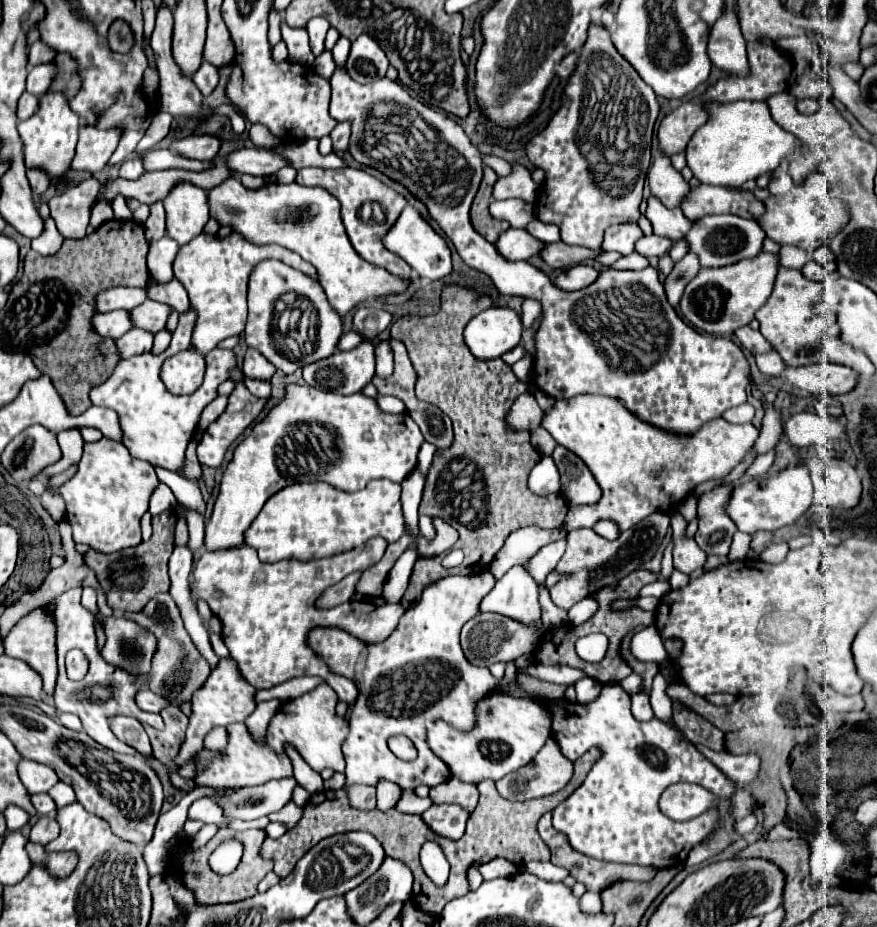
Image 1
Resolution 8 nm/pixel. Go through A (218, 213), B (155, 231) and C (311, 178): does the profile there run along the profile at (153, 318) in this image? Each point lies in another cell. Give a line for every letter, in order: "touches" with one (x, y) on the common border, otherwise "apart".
A: apart
B: apart
C: apart

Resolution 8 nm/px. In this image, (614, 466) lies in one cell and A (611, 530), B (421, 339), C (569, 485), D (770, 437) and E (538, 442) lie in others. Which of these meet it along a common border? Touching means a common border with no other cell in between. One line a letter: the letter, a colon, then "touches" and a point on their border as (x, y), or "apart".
A: touches (611, 521)
B: touches (565, 516)
C: touches (589, 471)
D: touches (755, 441)
E: touches (549, 434)

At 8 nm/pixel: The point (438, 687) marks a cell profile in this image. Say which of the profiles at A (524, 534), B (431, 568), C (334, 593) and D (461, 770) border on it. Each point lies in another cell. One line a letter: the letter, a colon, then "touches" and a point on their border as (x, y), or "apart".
A: touches (492, 574)
B: touches (423, 590)
C: apart
D: touches (476, 717)

